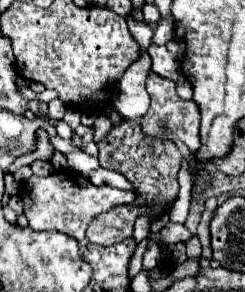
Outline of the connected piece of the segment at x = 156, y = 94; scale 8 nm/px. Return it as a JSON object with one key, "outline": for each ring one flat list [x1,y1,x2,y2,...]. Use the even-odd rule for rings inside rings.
{"outline":[[154,71,148,73,146,79,146,87,148,87,148,95,152,99,150,109,146,111,146,115,142,117,142,131,150,137,166,137,166,133,176,135,192,153,198,151,198,127,200,127,200,109,194,101,184,101,178,97,176,93,176,83,172,79,160,77]]}

